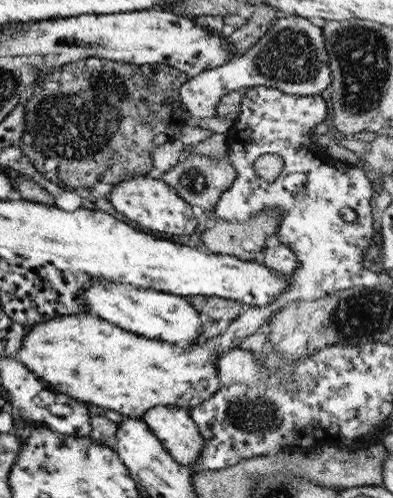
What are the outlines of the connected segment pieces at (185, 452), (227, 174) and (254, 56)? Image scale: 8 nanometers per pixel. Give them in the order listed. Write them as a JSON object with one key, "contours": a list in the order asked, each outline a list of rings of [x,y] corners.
{"contours":[[[[156,406],[141,419],[178,464],[190,469],[200,463],[204,440],[188,409]]],[[[190,154],[185,162],[178,162],[168,173],[157,173],[155,177],[166,182],[185,202],[191,206],[200,206],[204,214],[212,216],[218,198],[230,189],[236,180],[236,172],[228,161],[228,156],[214,159],[206,155]]],[[[302,17],[277,18],[270,30],[260,37],[260,40],[251,46],[242,56],[234,58],[218,68],[211,68],[188,78],[177,90],[179,102],[186,120],[192,118],[212,118],[220,99],[232,91],[245,91],[256,86],[277,88],[286,94],[296,96],[323,95],[329,90],[332,82],[332,73],[329,65],[329,56],[325,47],[322,29],[308,19]]]]}

